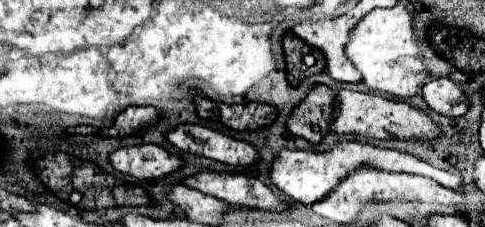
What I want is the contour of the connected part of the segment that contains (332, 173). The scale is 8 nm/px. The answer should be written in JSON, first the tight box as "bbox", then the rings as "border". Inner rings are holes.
{"bbox":[270,142,464,204],"border":[[[342,142],[336,144],[332,150],[328,152],[310,152],[310,150],[280,150],[278,158],[274,160],[274,168],[270,172],[270,178],[274,182],[274,186],[284,192],[286,196],[290,196],[296,202],[302,204],[314,204],[324,200],[352,170],[360,168],[360,166],[376,166],[378,170],[386,170],[386,172],[406,172],[406,174],[418,174],[418,176],[428,176],[432,180],[436,180],[438,184],[442,184],[444,188],[452,188],[452,190],[464,190],[464,182],[458,174],[434,168],[410,154],[398,152],[398,150],[386,150],[386,148],[376,148],[370,144],[362,144],[362,142]]]}

